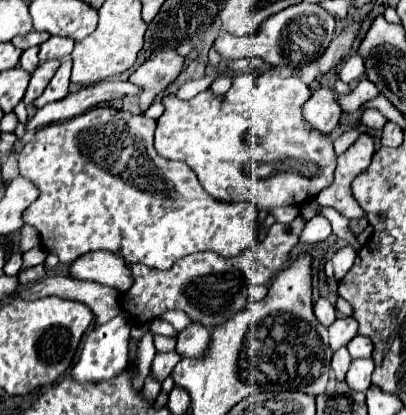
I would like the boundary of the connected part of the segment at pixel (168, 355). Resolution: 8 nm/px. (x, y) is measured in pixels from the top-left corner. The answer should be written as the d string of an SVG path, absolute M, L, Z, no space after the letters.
M173 350L173 352L157 352L155 354L155 360L153 360L153 376L155 376L155 380L159 380L159 382L163 382L169 374L171 374L171 370L175 368L175 364L181 360L181 356Z

